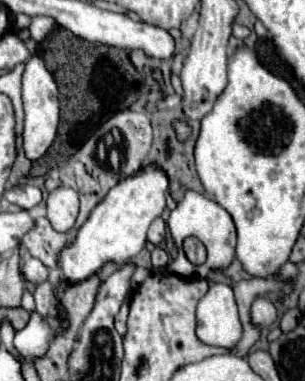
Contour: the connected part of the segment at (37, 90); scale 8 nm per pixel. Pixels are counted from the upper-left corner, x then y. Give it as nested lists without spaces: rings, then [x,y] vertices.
[[[33,55],[23,71],[23,107],[25,107],[25,131],[23,131],[23,151],[35,161],[39,159],[55,139],[57,123],[59,123],[59,99],[57,99],[57,83],[53,75],[47,71],[45,61],[39,55]]]

